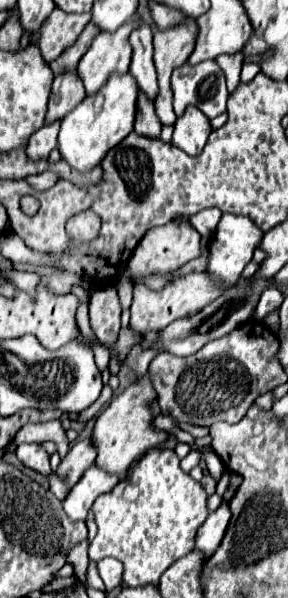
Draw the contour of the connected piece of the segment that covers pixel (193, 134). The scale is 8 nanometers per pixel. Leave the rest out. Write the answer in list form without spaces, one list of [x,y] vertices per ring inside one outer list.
[[[189,106],[185,110],[185,114],[179,116],[175,122],[173,146],[181,148],[189,156],[197,156],[197,154],[201,154],[203,146],[207,144],[211,130],[213,128],[209,124],[209,118],[205,118],[205,114],[199,108]]]

